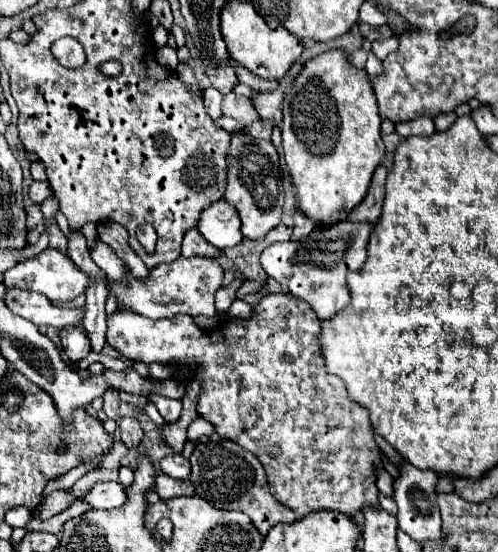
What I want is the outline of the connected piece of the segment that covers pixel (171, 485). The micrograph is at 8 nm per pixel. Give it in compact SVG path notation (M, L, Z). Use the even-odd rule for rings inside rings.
M161 472L157 476L157 482L155 482L155 492L159 494L159 498L167 500L167 498L177 498L177 496L193 496L195 494L195 486L191 484L189 478L177 480L177 478L165 476Z

